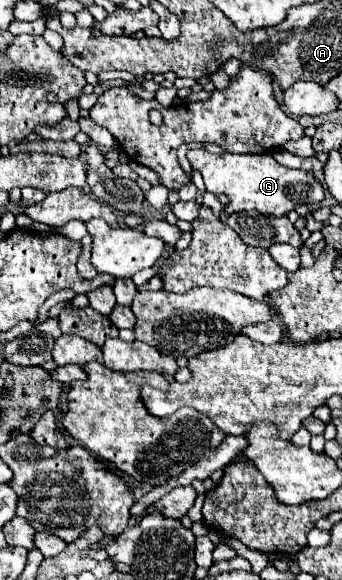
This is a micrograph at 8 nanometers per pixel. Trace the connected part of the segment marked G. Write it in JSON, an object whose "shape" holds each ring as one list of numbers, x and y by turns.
{"shape":[[188,151,186,153,192,169,196,169,204,183,206,183,206,191,220,195,224,193,228,197,228,203,224,207,226,215,238,213,238,211,258,211,258,213,266,213,266,215,286,215,288,211,296,209,298,205,312,205,324,199,324,187,322,183,318,183,310,173,302,171,302,169,288,169,284,165,280,165,270,153,254,153,254,155,234,155,234,153,222,153,222,155,214,155,210,151]]}

